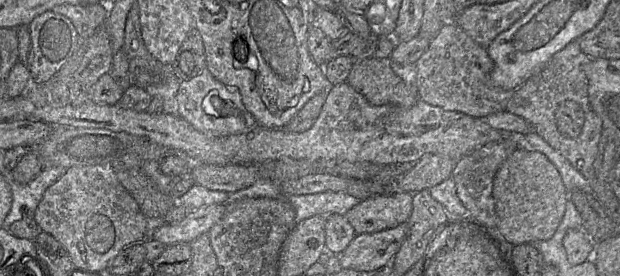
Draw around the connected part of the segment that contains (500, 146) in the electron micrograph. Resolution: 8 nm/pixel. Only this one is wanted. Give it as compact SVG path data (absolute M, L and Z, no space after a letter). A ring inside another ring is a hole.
M508 140L490 142L462 157L457 161L453 170L452 178L460 201L470 212L471 218L483 222L489 228L497 228L498 225L495 201L492 195L494 176L516 149L518 149L516 145Z

